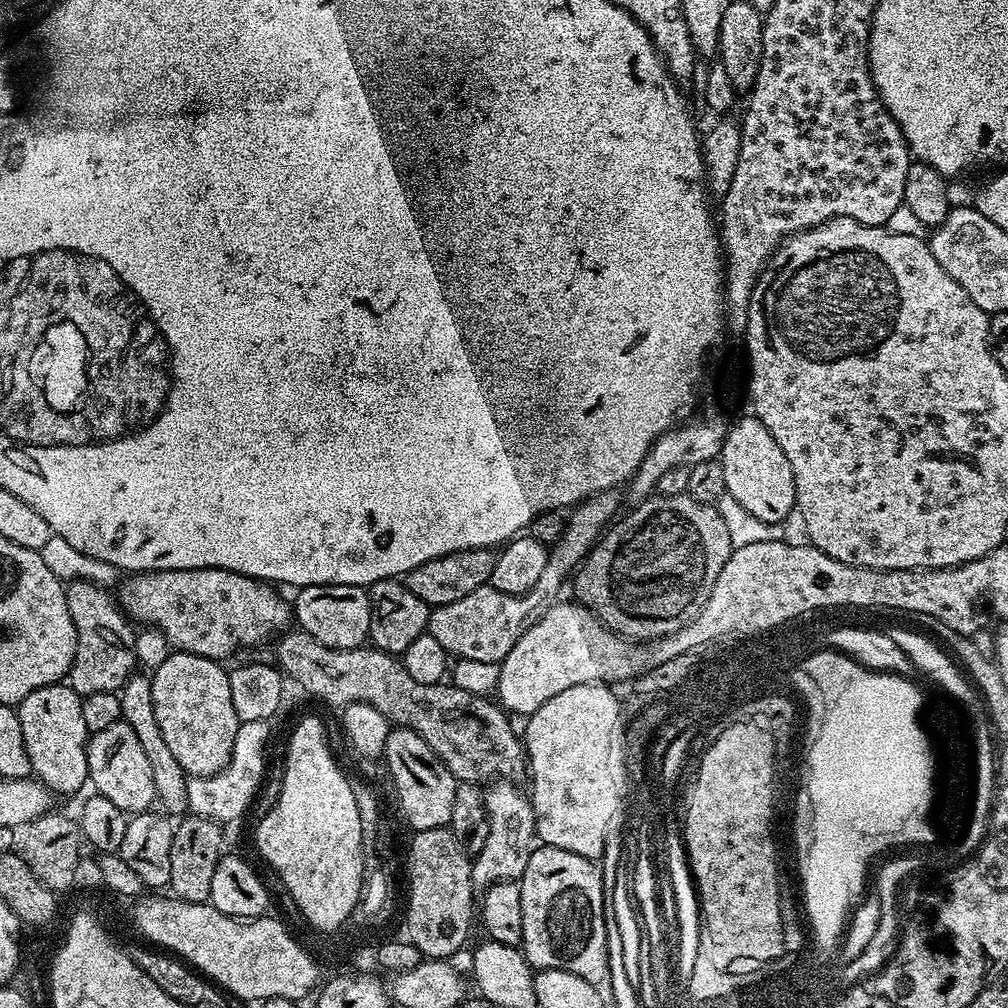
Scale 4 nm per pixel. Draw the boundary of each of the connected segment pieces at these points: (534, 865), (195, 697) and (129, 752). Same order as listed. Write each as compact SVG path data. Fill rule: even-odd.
M558 846L533 847L530 862L519 878L522 894L522 951L533 969L553 968L570 970L578 978L597 986L603 985L608 976L608 944L610 948L610 924L606 919L606 884L600 873L601 865L582 858L582 854L570 854Z
M174 650L151 673L152 693L154 694L154 715L158 717L158 727L162 729L162 738L166 738L166 746L174 758L178 758L178 766L194 776L217 776L232 761L234 738L238 734L241 722L238 714L234 714L234 701L230 698L230 682L228 672L223 663L202 658L198 654L190 654Z
M123 722L106 726L106 730L91 733L88 746L88 778L99 795L110 798L129 814L147 812L157 803L154 773L150 771L150 762L142 750L134 730Z

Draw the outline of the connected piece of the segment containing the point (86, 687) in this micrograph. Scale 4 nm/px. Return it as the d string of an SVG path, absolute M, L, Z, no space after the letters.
M73 580L66 588L66 602L76 627L76 653L66 683L81 698L103 692L119 693L137 671L138 665L136 632L124 615L117 597L109 589L100 588L90 580Z

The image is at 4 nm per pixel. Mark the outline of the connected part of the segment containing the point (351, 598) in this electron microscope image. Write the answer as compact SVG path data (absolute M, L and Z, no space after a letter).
M323 584L306 586L295 595L294 620L299 631L310 634L310 638L322 642L322 646L346 650L359 648L369 639L372 603L364 588L349 584Z

